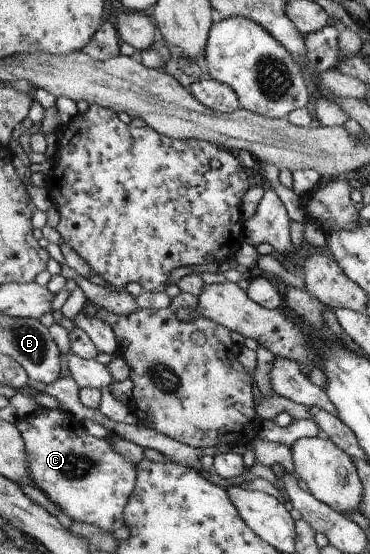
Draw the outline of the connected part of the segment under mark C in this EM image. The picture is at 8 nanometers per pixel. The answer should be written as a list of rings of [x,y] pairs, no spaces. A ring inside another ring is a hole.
[[[40,407],[38,412],[17,420],[23,434],[29,475],[50,502],[66,516],[112,533],[125,525],[123,512],[135,490],[138,471],[135,464],[114,452],[114,439],[98,440],[90,436],[82,422],[66,424],[66,411]]]

